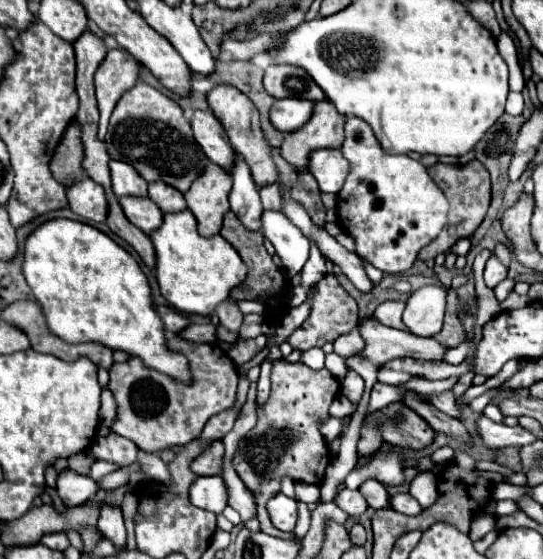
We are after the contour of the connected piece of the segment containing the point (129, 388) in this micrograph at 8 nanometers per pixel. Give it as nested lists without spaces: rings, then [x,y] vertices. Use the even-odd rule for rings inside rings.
[[[179,337],[167,341],[171,351],[187,355],[191,369],[191,383],[181,383],[165,373],[147,367],[139,357],[129,357],[123,363],[113,363],[109,369],[109,389],[117,401],[115,433],[131,439],[139,449],[147,453],[157,453],[165,447],[185,445],[199,437],[205,423],[229,409],[237,393],[237,367],[229,355],[217,343],[195,345]]]

